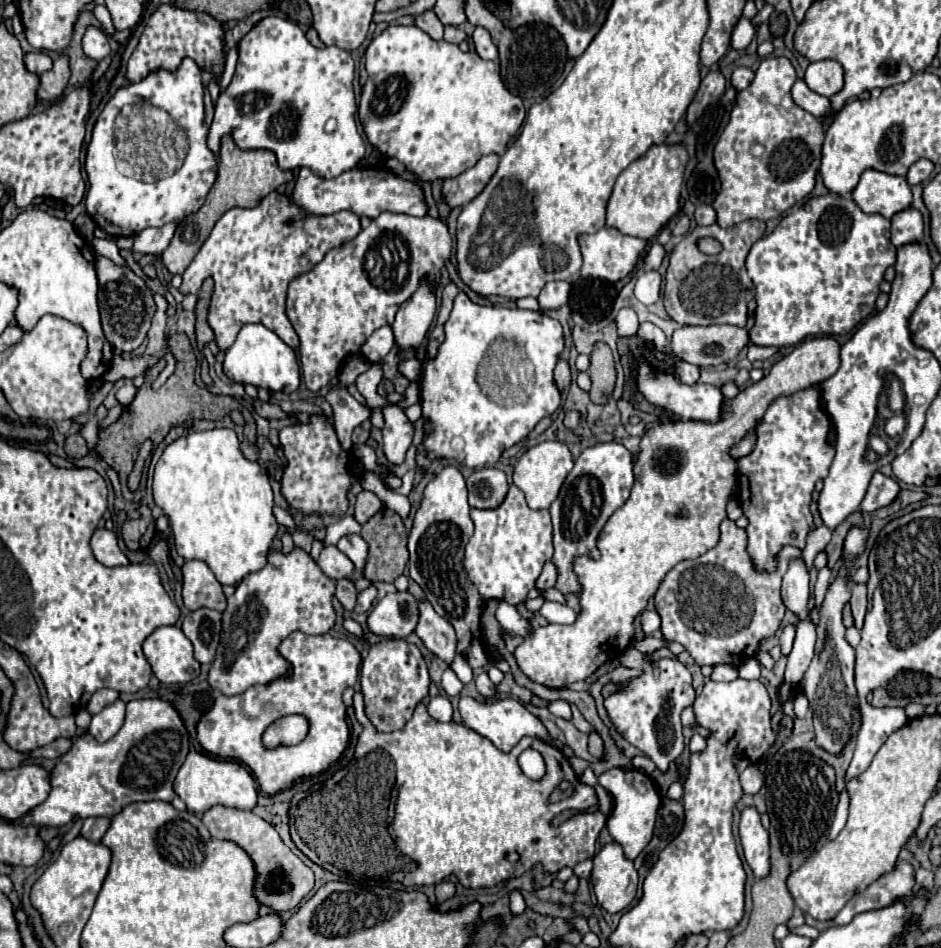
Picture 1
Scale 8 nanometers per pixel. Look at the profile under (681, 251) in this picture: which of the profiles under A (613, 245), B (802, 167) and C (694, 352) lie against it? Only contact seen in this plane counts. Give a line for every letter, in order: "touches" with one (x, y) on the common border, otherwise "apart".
A: apart
B: touches (740, 222)
C: touches (713, 324)

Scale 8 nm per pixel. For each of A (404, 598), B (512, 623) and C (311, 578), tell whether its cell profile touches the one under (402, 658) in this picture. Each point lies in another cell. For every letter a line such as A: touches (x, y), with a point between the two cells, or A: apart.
A: touches (394, 637)
B: apart
C: apart

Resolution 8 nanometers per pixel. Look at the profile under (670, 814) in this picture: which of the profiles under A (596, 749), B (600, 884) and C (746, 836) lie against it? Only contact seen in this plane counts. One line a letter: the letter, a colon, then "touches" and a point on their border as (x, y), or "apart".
A: apart
B: touches (634, 867)
C: apart

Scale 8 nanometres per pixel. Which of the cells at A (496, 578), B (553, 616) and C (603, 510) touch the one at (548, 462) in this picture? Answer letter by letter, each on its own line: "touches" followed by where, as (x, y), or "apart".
A: touches (526, 500)
B: apart
C: touches (562, 483)

